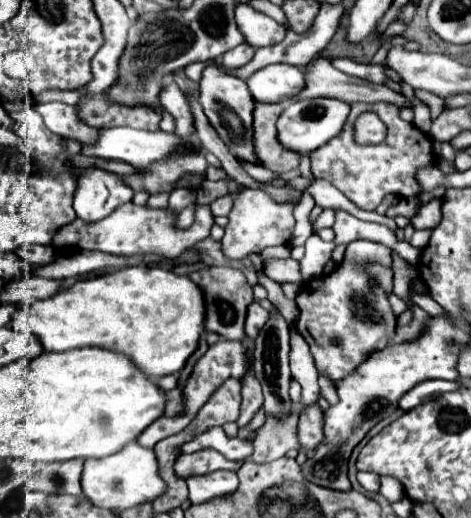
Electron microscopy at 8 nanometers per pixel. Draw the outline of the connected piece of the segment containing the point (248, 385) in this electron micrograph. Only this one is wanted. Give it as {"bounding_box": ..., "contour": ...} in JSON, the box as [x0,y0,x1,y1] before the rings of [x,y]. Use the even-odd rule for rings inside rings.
{"bounding_box":[237,367,263,427],"contour":[[[249,367],[249,373],[245,373],[245,377],[241,377],[241,387],[243,387],[243,403],[241,403],[241,415],[237,419],[239,427],[249,423],[253,413],[263,405],[261,385],[253,373],[253,367]]]}

